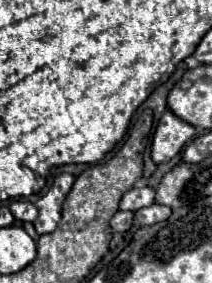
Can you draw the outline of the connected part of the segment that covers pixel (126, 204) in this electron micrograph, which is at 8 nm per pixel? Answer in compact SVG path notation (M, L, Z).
M149 186L143 188L131 188L129 192L125 192L125 196L121 198L119 210L129 210L129 212L137 212L149 204L155 202L155 190Z

